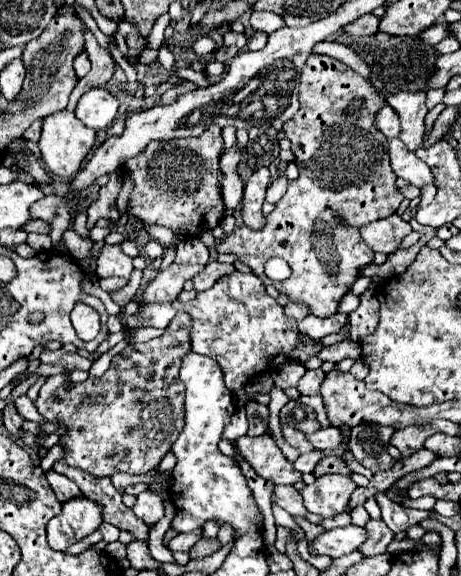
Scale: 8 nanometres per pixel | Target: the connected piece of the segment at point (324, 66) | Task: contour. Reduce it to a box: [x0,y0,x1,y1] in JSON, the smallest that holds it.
[216,54,402,318]

